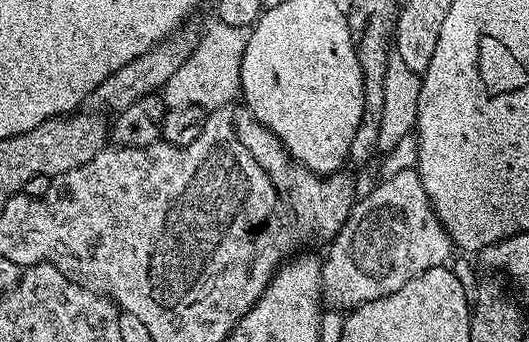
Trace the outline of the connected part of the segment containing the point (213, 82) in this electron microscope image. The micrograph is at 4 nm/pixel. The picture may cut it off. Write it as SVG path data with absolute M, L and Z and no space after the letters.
M218 19L212 20L212 22L208 29L204 28L200 32L199 42L193 55L189 55L189 59L185 59L185 63L181 63L179 70L170 77L169 83L163 85L161 96L168 110L199 107L206 111L214 111L221 108L222 105L232 104L240 96L241 59L245 55L248 30L241 27L229 27L229 23Z

